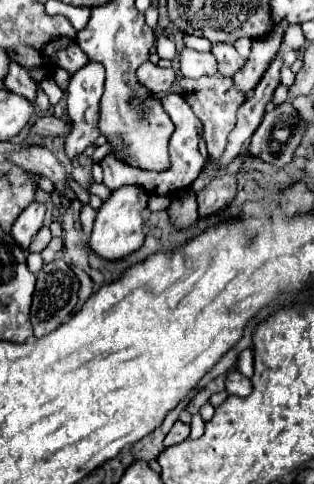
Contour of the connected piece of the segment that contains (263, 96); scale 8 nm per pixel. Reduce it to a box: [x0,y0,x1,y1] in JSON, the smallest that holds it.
[218,52,282,164]

